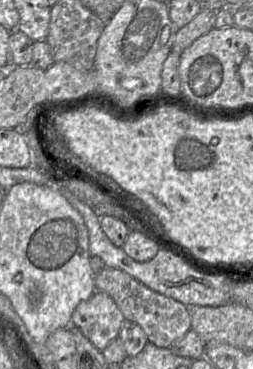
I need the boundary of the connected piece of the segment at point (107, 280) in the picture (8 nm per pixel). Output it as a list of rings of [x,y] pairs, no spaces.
[[[105,267],[95,276],[95,286],[96,290],[106,293],[115,301],[126,320],[137,323],[143,329],[148,342],[151,342],[158,347],[170,348],[176,340],[181,339],[191,329],[191,317],[186,305],[151,290],[122,270]]]

